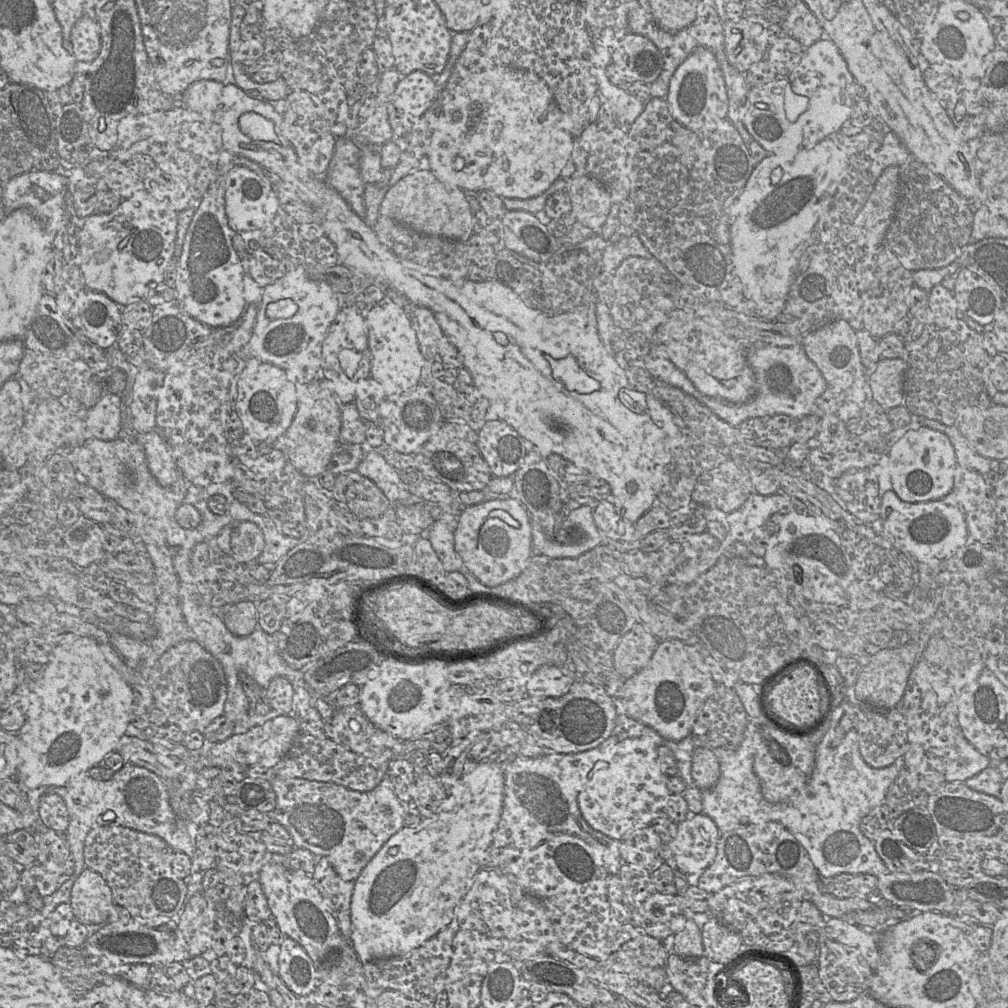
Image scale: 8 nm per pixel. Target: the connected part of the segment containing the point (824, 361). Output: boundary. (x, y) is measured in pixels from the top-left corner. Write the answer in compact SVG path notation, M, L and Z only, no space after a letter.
M844 319L832 321L804 336L801 342L808 358L817 366L828 385L839 388L845 395L845 402L851 401L863 406L868 401L865 392L866 369L861 361L856 331Z

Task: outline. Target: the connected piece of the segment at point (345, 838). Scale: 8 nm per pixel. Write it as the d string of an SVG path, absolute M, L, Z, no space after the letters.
M280 775L273 778L271 785L276 794L276 806L272 812L269 812L272 814L272 820L277 821L288 830L295 847L307 849L316 857L327 858L338 874L341 904L336 911L336 919L341 935L350 941L350 907L354 883L362 869L383 844L405 826L406 805L397 798L387 776L371 791L354 791L332 782L318 782Z

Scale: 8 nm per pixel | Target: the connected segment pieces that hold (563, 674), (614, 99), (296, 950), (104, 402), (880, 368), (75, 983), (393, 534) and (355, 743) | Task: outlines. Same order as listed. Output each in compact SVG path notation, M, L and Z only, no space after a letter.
M547 664L525 682L525 694L531 697L559 697L567 693L573 681L565 669Z
M611 59L603 61L605 64L594 65L598 73L598 81L601 91L601 105L603 102L611 104L616 124L625 132L628 132L634 121L643 112L646 102L632 96L629 92L613 85L607 76L607 67Z
M286 937L280 945L278 967L281 980L297 997L311 994L321 983L317 964L290 937Z
M105 392L100 400L87 411L85 423L89 436L103 441L118 439L122 430L122 417L122 396Z
M881 358L870 375L872 398L885 411L903 404L905 371L905 359Z
M61 947L50 961L61 971L62 981L75 1000L96 985L120 979L109 974L95 974L83 967L82 965L97 965L100 961L99 957L89 955L82 947Z
M347 471L336 475L336 481L330 493L333 500L345 506L358 520L363 536L384 538L414 545L420 535L403 532L396 518L394 504L391 503L381 490L367 477L357 471Z
M358 705L336 709L323 731L334 742L361 755L381 755L383 750L401 747L406 741L375 726Z

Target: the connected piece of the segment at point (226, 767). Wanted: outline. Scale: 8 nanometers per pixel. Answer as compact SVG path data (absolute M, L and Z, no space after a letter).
M279 715L263 724L256 725L242 734L232 734L218 743L206 743L208 749L208 767L218 767L222 771L245 773L249 767L276 767L291 747L299 733L299 721L289 715Z

